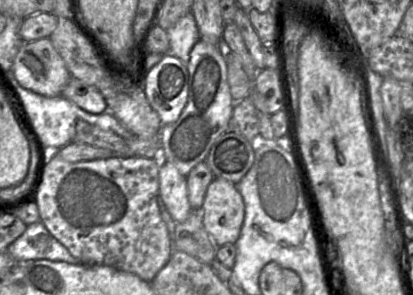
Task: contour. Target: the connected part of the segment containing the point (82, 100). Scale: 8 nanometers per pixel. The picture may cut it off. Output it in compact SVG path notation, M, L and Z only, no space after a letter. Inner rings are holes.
M71 77L61 96L91 114L108 111L107 103L100 91L77 78Z

